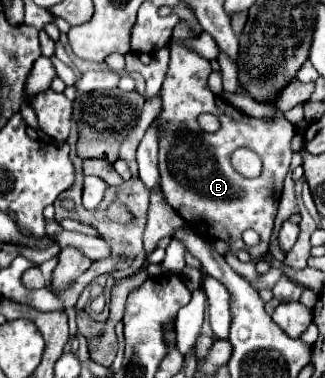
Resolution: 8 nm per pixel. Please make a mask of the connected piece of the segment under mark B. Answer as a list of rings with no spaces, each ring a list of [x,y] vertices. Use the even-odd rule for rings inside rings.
[[[180,21],[174,27],[172,33],[172,43],[170,43],[170,67],[168,67],[168,75],[164,79],[162,85],[162,129],[160,129],[160,177],[162,177],[162,185],[164,185],[164,197],[166,201],[174,207],[174,211],[186,221],[186,227],[190,227],[192,231],[204,235],[208,241],[226,241],[230,251],[224,255],[226,263],[240,273],[244,279],[248,281],[256,281],[260,277],[260,273],[256,271],[256,261],[250,263],[242,263],[238,261],[236,253],[240,249],[248,251],[252,255],[252,259],[260,259],[266,251],[268,251],[268,243],[272,237],[272,229],[274,229],[274,219],[276,219],[276,211],[278,211],[278,197],[274,197],[274,193],[282,191],[282,183],[284,177],[288,173],[290,167],[290,159],[292,159],[292,137],[296,135],[296,127],[286,121],[284,113],[278,109],[274,113],[274,117],[270,119],[254,119],[248,117],[240,111],[236,111],[232,105],[228,105],[222,97],[214,95],[208,89],[208,75],[210,75],[210,63],[208,59],[200,57],[196,51],[192,51],[190,47],[186,47],[180,41],[188,41],[196,37],[196,33],[190,29],[188,21]],[[200,113],[212,113],[218,117],[220,121],[220,129],[216,133],[204,133],[198,127],[196,117]],[[238,147],[248,147],[252,151],[256,151],[262,159],[262,173],[254,179],[246,179],[242,177],[230,163],[230,155],[238,149]],[[246,229],[254,229],[260,235],[260,245],[256,247],[246,247],[242,241],[242,233]]]

